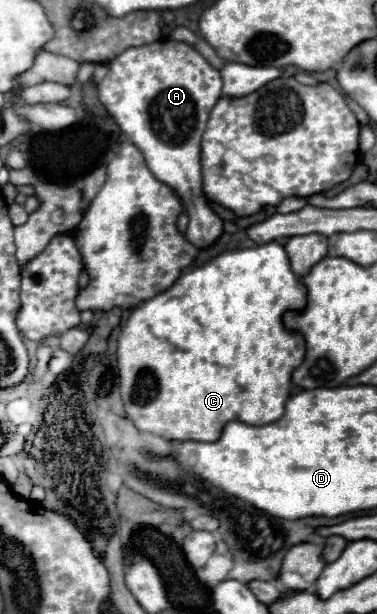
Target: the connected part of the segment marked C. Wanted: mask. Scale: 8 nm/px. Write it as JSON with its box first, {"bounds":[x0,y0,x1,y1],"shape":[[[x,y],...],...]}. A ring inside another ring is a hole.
{"bounds":[118,242,306,442],"shape":[[[266,242],[256,248],[246,250],[234,250],[234,252],[222,252],[216,258],[204,262],[202,266],[190,268],[180,274],[180,278],[164,292],[156,294],[150,300],[144,300],[128,318],[126,326],[120,332],[118,338],[118,374],[120,374],[120,394],[124,400],[124,408],[128,418],[134,422],[134,426],[142,432],[156,434],[164,440],[196,440],[196,442],[216,442],[222,434],[222,428],[230,420],[240,420],[246,424],[270,424],[276,422],[284,414],[284,404],[290,396],[290,382],[292,372],[302,364],[306,342],[300,332],[288,330],[282,322],[286,312],[300,312],[306,308],[306,286],[304,282],[292,272],[290,260],[284,252],[284,246],[278,242]]]}

